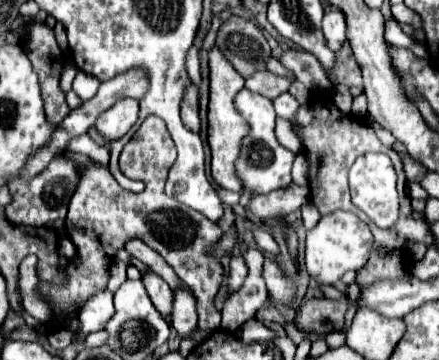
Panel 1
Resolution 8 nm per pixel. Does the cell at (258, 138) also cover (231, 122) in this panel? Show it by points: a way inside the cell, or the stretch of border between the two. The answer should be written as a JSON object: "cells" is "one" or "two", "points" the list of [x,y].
{"cells":"two","points":[[238,158],[240,156],[241,143],[244,141],[245,135],[249,134],[249,124],[241,117],[240,112],[234,106],[234,98],[237,96]]}

